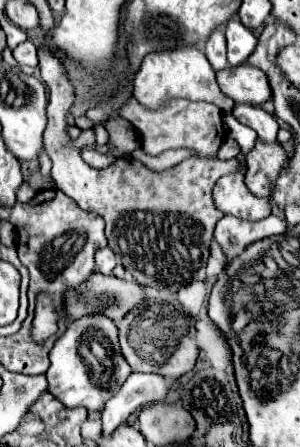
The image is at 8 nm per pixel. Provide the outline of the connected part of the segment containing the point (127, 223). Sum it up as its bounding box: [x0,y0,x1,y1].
[38,46,242,292]

